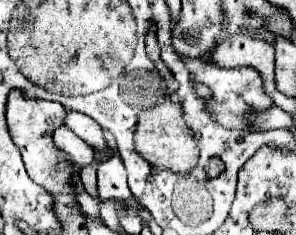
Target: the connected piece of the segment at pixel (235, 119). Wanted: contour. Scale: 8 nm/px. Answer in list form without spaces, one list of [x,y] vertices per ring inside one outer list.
[[[212,51],[204,53],[202,57],[180,57],[182,61],[190,61],[190,81],[192,85],[206,85],[212,91],[210,99],[204,99],[204,109],[208,115],[222,127],[226,129],[238,129],[238,131],[256,131],[248,113],[252,111],[250,103],[258,103],[258,111],[268,111],[274,107],[274,101],[266,95],[264,91],[264,81],[262,75],[254,67],[234,67],[234,69],[222,69],[214,65],[212,61]]]

